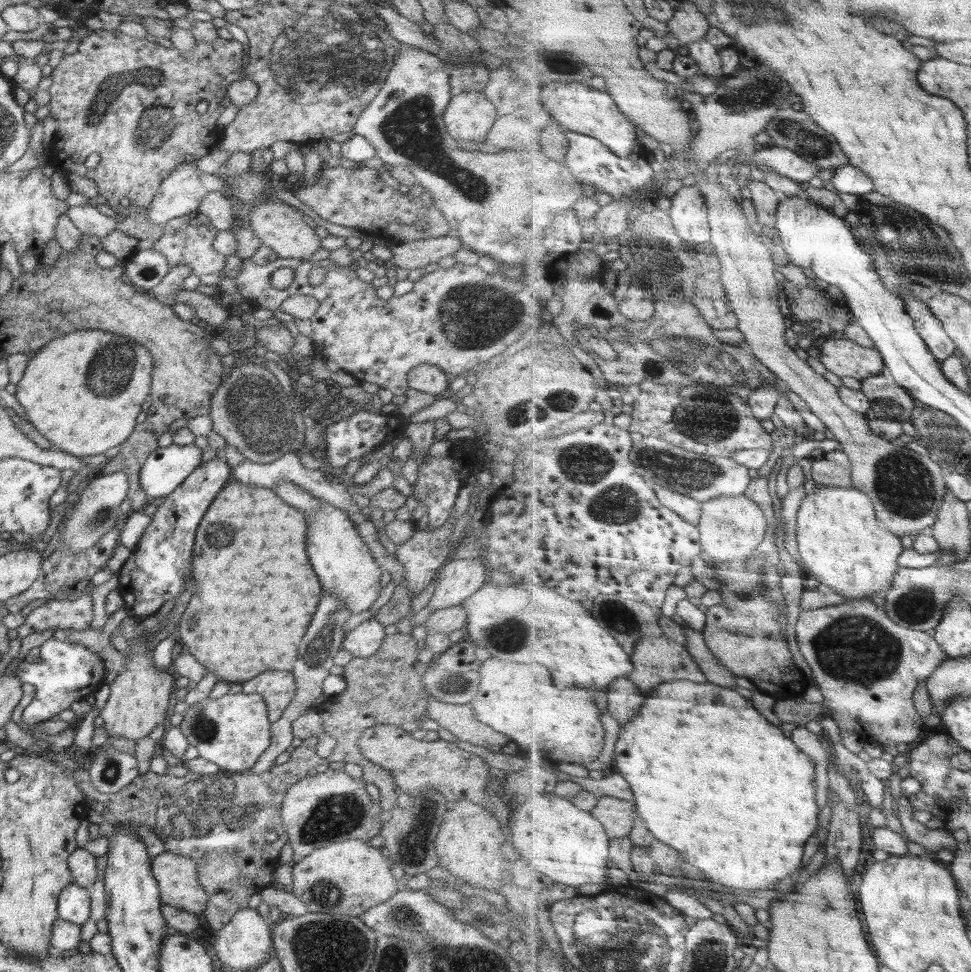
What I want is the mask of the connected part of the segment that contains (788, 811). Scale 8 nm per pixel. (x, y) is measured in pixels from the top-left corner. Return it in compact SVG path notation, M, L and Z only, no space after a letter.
M678 680L658 686L647 698L644 706L634 716L634 720L621 727L614 754L614 763L619 772L630 781L634 789L640 821L646 824L662 842L679 850L684 859L702 870L715 883L741 890L768 890L772 886L772 880L794 874L802 866L806 854L806 842L814 836L816 828L820 826L820 806L815 797L817 764L813 758L795 744L792 737L786 736L784 730L762 716L752 700L748 700L733 688L724 688L713 683Z

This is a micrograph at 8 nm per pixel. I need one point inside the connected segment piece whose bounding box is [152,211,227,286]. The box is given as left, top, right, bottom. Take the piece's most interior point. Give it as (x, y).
(188, 240)

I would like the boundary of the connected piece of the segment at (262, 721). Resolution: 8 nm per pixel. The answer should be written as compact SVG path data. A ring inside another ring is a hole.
M226 694L218 700L206 700L190 704L177 726L196 746L201 758L232 773L248 772L270 744L271 722L268 720L267 707L258 694Z

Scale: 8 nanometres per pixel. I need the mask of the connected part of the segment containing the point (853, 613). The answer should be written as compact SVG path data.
M871 598L849 600L846 604L805 610L801 614L798 623L796 623L796 631L801 652L812 668L816 684L825 698L824 704L832 710L832 717L842 728L858 733L865 743L869 742L882 746L894 746L900 744L900 742L914 743L918 740L918 736L922 736L924 718L920 716L918 710L916 710L914 691L919 685L926 683L928 679L942 667L942 664L951 659L935 637L926 634L926 631L918 631L910 627L901 626L901 623L895 622L895 620L890 617L886 608L878 606Z

